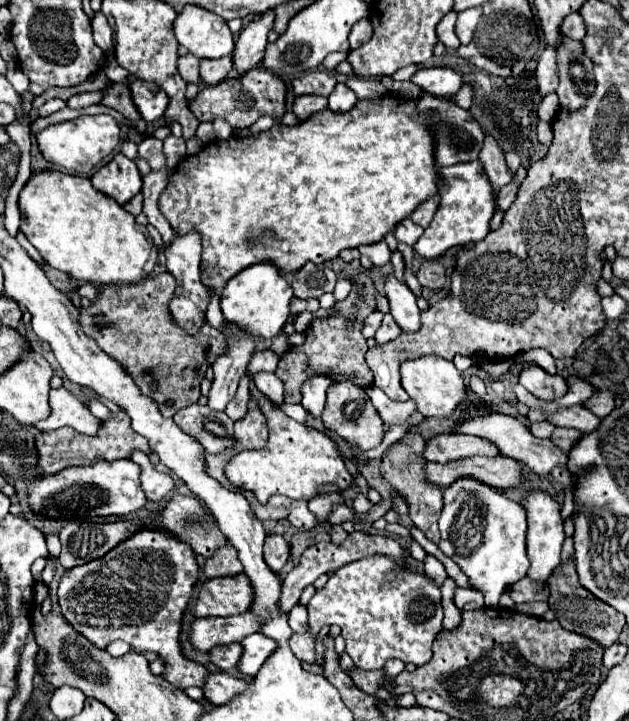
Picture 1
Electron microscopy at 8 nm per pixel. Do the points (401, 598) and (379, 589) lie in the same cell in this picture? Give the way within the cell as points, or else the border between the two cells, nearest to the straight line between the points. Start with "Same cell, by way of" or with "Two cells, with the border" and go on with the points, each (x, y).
Same cell, by way of (390, 597)

